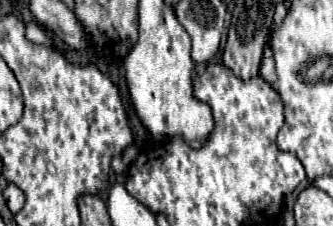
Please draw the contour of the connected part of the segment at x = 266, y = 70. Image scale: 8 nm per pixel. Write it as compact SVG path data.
M266 45L264 49L264 61L260 67L260 77L266 77L266 81L270 81L270 87L274 89L274 81L276 81L276 71L274 71L274 61L272 61L272 51Z

